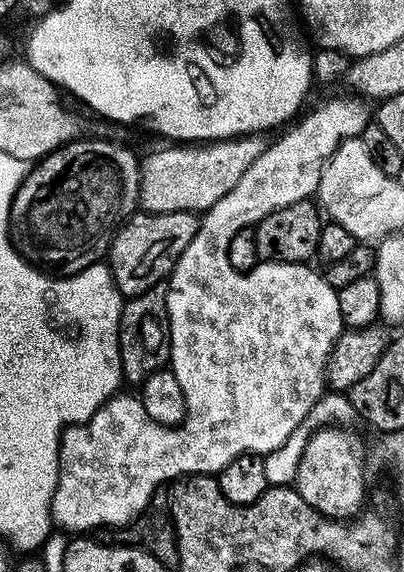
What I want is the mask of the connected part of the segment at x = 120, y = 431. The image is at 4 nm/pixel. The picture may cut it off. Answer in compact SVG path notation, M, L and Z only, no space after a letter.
M354 99L329 100L313 109L307 117L304 115L298 122L292 123L282 133L284 136L280 140L274 141L272 139L261 154L261 158L257 158L257 162L253 162L253 166L249 166L249 170L245 170L245 174L241 174L241 182L237 182L237 186L233 186L233 190L229 190L229 194L225 194L225 198L221 198L221 202L217 202L207 212L202 213L197 234L193 234L193 242L189 242L189 246L185 246L185 254L181 254L177 266L172 270L169 279L166 281L170 299L173 301L173 319L169 324L169 335L171 337L169 367L175 373L177 382L181 382L181 390L185 394L185 406L187 407L186 417L181 426L158 424L153 422L153 418L149 418L149 414L145 414L145 406L138 395L123 396L124 394L116 394L110 396L93 414L93 418L87 420L86 424L73 424L71 427L65 428L63 437L59 440L59 481L51 499L51 518L60 529L71 534L83 534L86 533L83 532L86 528L100 528L100 530L103 530L108 526L130 524L135 517L140 516L149 507L156 495L157 489L155 487L158 484L165 483L164 485L166 485L168 482L174 482L182 477L196 474L217 474L225 466L229 466L229 462L233 462L233 458L248 454L266 454L277 450L298 428L304 427L307 415L311 412L311 407L325 395L327 356L333 350L339 335L345 330L341 318L338 291L330 284L322 271L314 272L311 266L307 264L259 262L255 268L248 272L238 272L230 265L230 242L233 241L233 236L239 230L245 230L259 224L261 218L273 214L273 210L277 210L281 206L289 206L293 202L301 202L314 197L318 193L323 168L331 160L332 154L339 149L339 145L344 140L362 137L368 126L369 108L367 112L366 106L363 105L366 103L362 99Z

